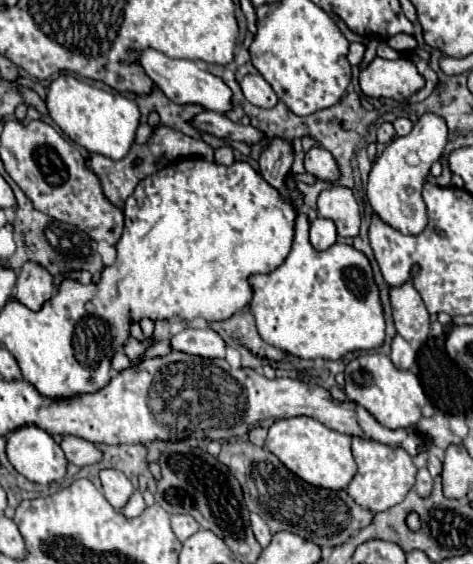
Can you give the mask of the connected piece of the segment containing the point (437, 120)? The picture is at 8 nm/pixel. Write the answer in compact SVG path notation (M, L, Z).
M424 115L414 125L410 135L396 137L374 163L368 177L368 201L378 215L380 221L396 227L396 231L404 231L404 235L420 235L426 227L426 207L422 199L422 185L430 171L430 165L438 161L444 151L448 137L448 129L442 117Z

